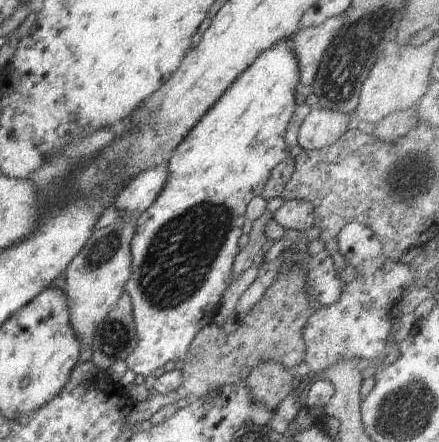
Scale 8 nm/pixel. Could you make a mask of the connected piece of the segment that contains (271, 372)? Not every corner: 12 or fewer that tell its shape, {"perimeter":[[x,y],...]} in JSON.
{"perimeter":[[262,361],[243,385],[273,412],[300,389],[275,361]]}

